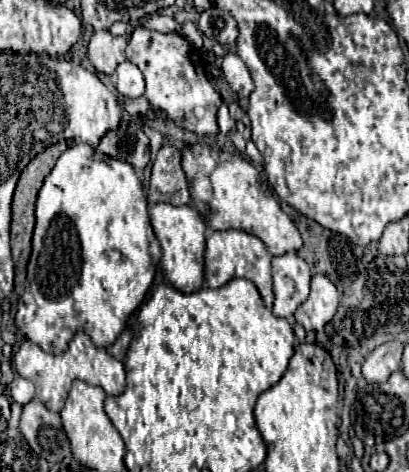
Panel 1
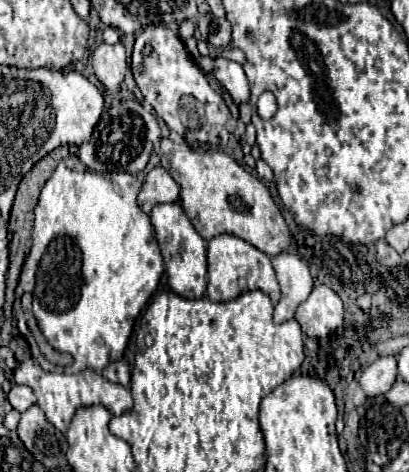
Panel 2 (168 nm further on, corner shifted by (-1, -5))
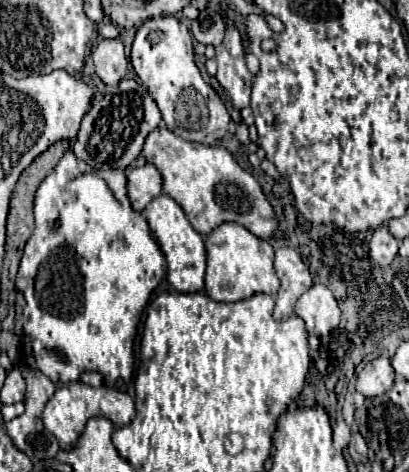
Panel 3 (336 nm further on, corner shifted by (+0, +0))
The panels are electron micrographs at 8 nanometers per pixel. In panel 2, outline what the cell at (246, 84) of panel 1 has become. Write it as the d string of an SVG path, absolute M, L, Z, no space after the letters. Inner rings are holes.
M219 55L219 57L215 57L213 73L215 73L217 81L229 91L229 95L233 97L233 101L237 105L249 101L249 83L247 83L243 65Z

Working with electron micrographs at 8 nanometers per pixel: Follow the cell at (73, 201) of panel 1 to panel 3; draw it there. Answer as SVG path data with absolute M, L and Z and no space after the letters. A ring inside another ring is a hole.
M62 162L44 178L36 192L34 222L36 228L26 242L16 276L16 290L26 298L24 340L20 346L22 362L38 368L54 384L70 380L64 376L64 368L80 368L80 372L96 370L106 378L108 386L114 386L118 378L128 382L132 378L136 326L154 288L166 274L166 260L150 236L146 218L130 206L126 176L120 178L120 184L114 184L114 180L108 184L96 172L84 172L70 180Z

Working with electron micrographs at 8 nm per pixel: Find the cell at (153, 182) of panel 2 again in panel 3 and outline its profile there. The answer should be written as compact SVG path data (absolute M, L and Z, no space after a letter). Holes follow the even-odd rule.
M144 164L138 168L132 168L128 174L128 196L132 202L132 208L142 212L146 204L162 194L162 174L156 166Z

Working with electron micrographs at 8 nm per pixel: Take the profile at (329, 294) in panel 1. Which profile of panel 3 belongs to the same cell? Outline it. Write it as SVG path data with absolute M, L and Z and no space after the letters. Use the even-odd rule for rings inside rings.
M314 284L298 298L296 314L304 320L308 334L318 340L336 330L340 324L338 302L324 284Z

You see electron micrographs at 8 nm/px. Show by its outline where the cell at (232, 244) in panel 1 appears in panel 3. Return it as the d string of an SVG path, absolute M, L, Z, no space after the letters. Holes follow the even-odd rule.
M226 222L210 232L205 239L208 266L206 266L204 291L216 302L238 302L252 294L264 292L274 296L280 280L274 270L274 250L270 242L250 234L244 226Z

